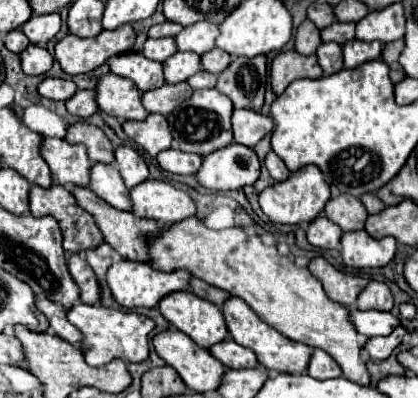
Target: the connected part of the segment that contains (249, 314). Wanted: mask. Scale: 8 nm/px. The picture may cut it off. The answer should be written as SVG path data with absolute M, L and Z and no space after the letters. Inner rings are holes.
M230 297L224 303L224 319L228 325L228 331L232 335L232 339L238 345L244 345L248 349L252 349L258 357L258 363L264 365L268 371L276 371L276 373L306 373L310 357L312 357L312 347L306 347L302 343L294 343L288 337L284 337L282 333L278 333L276 329L272 329L270 325L266 325L242 299L238 297Z

